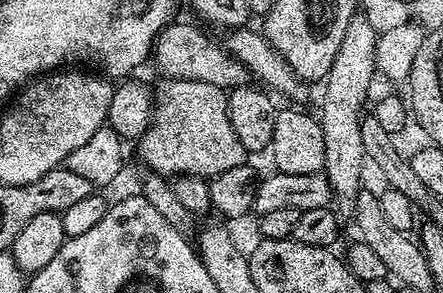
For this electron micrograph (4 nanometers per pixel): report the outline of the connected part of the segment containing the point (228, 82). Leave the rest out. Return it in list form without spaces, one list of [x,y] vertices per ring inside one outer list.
[[[170,23],[156,38],[154,48],[154,63],[164,72],[165,76],[173,79],[194,79],[206,81],[216,87],[231,89],[243,87],[249,82],[250,72],[236,58],[228,52],[227,46],[215,43],[208,39],[204,31],[199,31],[192,23]]]

